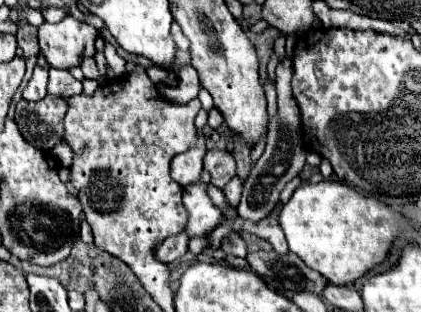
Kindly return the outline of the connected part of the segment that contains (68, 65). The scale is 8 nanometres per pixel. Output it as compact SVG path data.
M64 17L60 23L42 23L38 29L40 51L50 67L72 69L84 57L94 57L94 41L98 31L74 17Z

